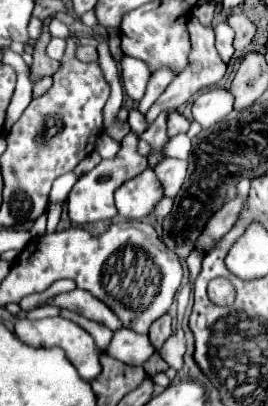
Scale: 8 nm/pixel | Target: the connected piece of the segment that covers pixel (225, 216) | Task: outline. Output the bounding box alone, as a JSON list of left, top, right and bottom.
[196,197,244,251]

